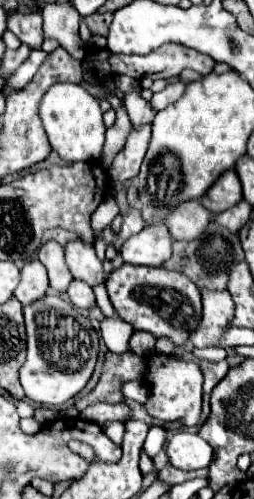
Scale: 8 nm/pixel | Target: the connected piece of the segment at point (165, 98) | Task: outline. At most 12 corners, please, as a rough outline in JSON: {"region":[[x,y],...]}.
{"region":[[169,84],[153,94],[151,108],[155,112],[167,108],[183,96],[185,84]]}

